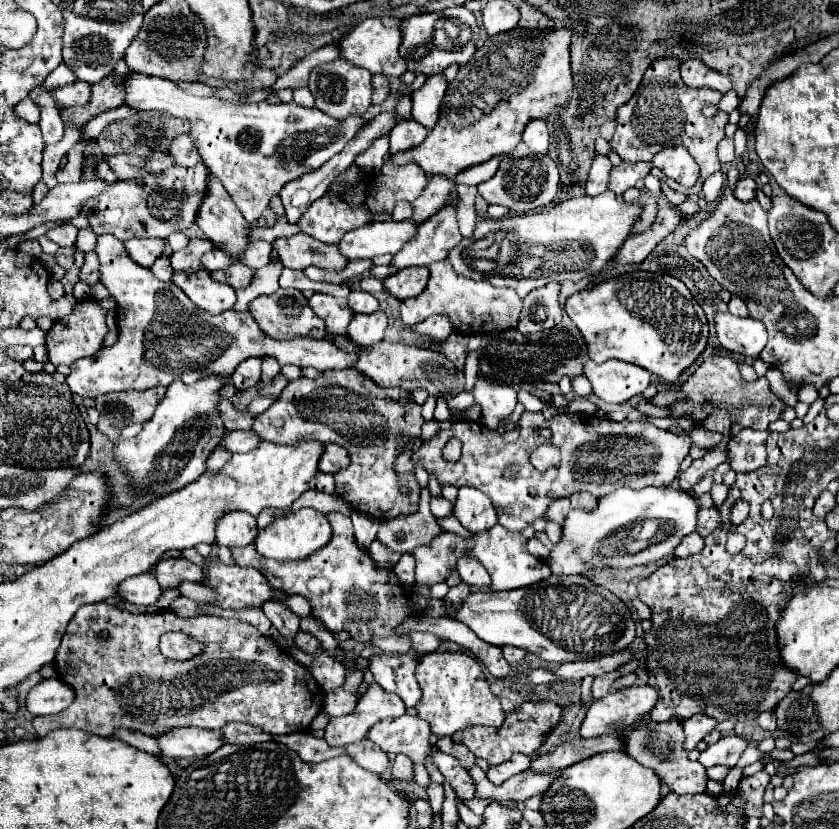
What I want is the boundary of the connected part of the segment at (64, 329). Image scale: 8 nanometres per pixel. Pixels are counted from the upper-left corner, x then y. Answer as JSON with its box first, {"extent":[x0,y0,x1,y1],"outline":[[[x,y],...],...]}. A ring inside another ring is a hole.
{"extent":[46,297,108,365],"outline":[[[86,297],[84,301],[78,301],[78,305],[72,309],[72,313],[68,317],[56,319],[52,329],[46,333],[46,349],[48,349],[50,363],[72,365],[76,359],[94,355],[96,351],[100,351],[106,333],[108,333],[106,311],[98,305],[98,301],[92,299],[92,297]]]}

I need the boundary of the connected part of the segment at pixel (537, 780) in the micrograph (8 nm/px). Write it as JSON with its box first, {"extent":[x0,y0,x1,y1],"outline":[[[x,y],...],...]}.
{"extent":[470,765,556,801],"outline":[[[476,765],[470,769],[472,779],[476,779],[476,795],[474,799],[492,799],[492,801],[526,801],[534,795],[542,795],[548,789],[548,783],[556,779],[556,775],[532,775],[532,771],[524,771],[514,775],[502,785],[494,785],[488,781],[486,773]]]}

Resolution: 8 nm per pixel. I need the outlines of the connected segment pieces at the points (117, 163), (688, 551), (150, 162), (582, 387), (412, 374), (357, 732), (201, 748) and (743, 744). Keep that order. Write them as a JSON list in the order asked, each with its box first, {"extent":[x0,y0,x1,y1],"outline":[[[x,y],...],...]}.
[{"extent":[104,153,148,179],"outline":[[[118,153],[112,157],[104,157],[104,161],[110,165],[110,169],[116,173],[118,179],[142,179],[148,173],[148,171],[140,171],[140,175],[136,175],[136,167],[144,163],[144,157],[138,157],[138,155]]]},{"extent":[674,533,704,557],"outline":[[[692,533],[682,539],[682,543],[674,549],[674,555],[676,557],[690,557],[694,553],[700,553],[702,549],[704,549],[704,537],[698,533]]]},{"extent":[146,151,174,171],"outline":[[[150,151],[146,159],[146,169],[148,171],[164,171],[174,165],[174,157],[168,151]]]},{"extent":[572,375,592,397],"outline":[[[584,375],[572,379],[572,387],[574,387],[574,393],[576,393],[578,397],[588,397],[588,395],[592,395],[592,385],[588,383],[588,379],[586,379]]]},{"extent":[328,335,464,397],"outline":[[[336,335],[328,337],[336,347],[348,353],[356,353],[356,369],[366,377],[372,379],[380,387],[402,387],[404,391],[412,393],[414,389],[426,389],[428,395],[434,397],[454,397],[464,391],[464,373],[460,373],[450,359],[446,359],[442,353],[410,347],[404,343],[388,343],[380,341],[372,347],[356,347],[348,339]]]},{"extent":[326,683,406,747],"outline":[[[372,683],[368,691],[360,697],[356,709],[346,717],[332,717],[326,725],[326,743],[330,747],[344,747],[350,743],[358,743],[366,737],[366,733],[386,717],[400,717],[406,713],[404,701],[384,691],[378,683]]]},{"extent":[158,727,224,759],"outline":[[[184,727],[184,729],[168,731],[166,735],[158,737],[158,743],[160,749],[164,751],[164,757],[202,759],[224,745],[224,735],[220,731]]]},{"extent":[698,733,748,769],"outline":[[[732,733],[732,735],[722,737],[718,743],[706,747],[706,749],[700,753],[698,761],[700,761],[706,769],[708,769],[708,767],[714,767],[714,765],[734,767],[746,747],[748,747],[748,741]]]}]

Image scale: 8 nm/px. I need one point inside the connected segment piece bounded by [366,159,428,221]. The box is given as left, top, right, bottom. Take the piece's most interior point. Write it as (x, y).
(395, 183)

